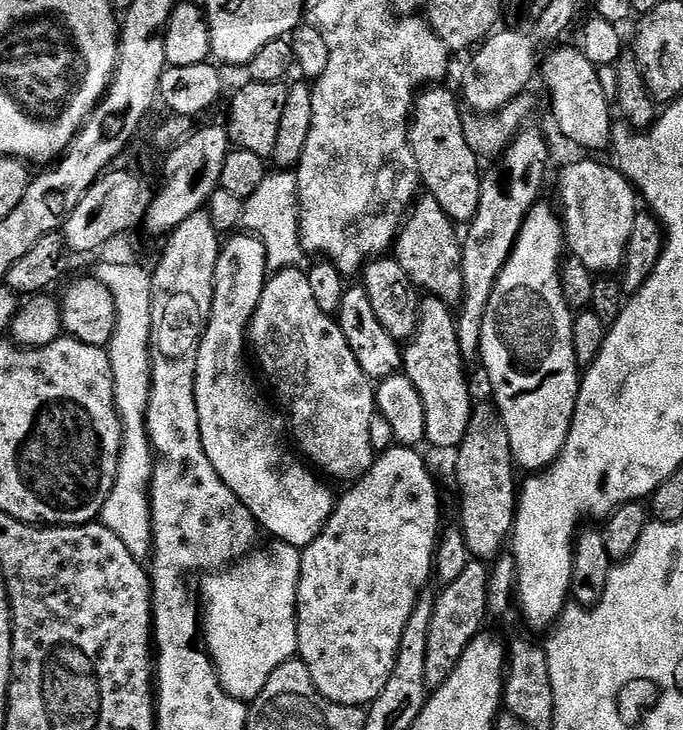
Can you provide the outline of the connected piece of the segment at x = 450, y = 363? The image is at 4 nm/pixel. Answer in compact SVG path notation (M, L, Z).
M429 295L420 305L420 325L416 328L416 335L407 341L402 352L402 372L414 382L418 394L424 403L426 410L426 440L436 448L459 449L464 441L465 434L468 433L470 418L474 407L472 392L468 389L468 376L464 373L466 361L460 353L460 339L456 333L457 317L453 309L445 304L438 296Z

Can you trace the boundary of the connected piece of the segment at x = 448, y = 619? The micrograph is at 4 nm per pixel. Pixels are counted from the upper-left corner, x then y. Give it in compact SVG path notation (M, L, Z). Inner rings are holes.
M473 562L462 570L454 582L443 585L440 596L435 597L436 606L430 624L430 642L426 646L426 682L429 689L439 690L446 678L458 666L464 651L475 636L481 635L484 619L490 613L488 602L488 585L490 583L490 568L487 563Z

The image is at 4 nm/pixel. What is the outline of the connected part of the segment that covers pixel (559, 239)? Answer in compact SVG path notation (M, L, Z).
M538 202L530 210L516 240L512 257L498 278L496 293L492 295L492 307L488 319L484 321L479 354L479 359L484 360L484 368L488 371L488 380L496 391L494 402L510 434L512 459L523 471L525 468L528 474L549 468L566 446L582 379L582 365L576 361L572 329L574 310L566 302L560 281L562 261L566 256L564 225L557 209L555 212L544 203Z

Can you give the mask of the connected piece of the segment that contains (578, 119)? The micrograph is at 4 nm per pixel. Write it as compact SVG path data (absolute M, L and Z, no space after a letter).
M556 46L552 52L543 57L542 80L552 96L552 106L561 132L572 142L584 148L602 148L609 138L612 130L612 112L610 110L610 96L602 86L598 68L587 60L586 54L579 48L560 48Z

